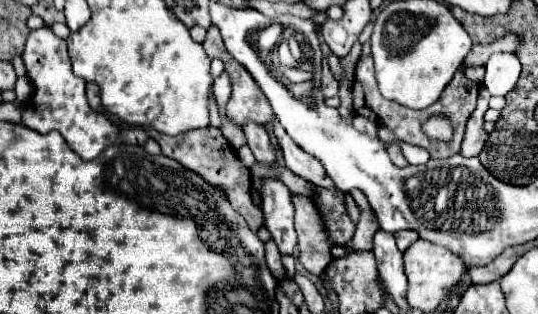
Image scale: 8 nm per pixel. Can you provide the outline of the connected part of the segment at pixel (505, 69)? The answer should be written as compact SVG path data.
M495 53L493 57L489 57L485 69L487 73L483 85L489 89L491 95L505 97L517 85L521 63L513 53Z

